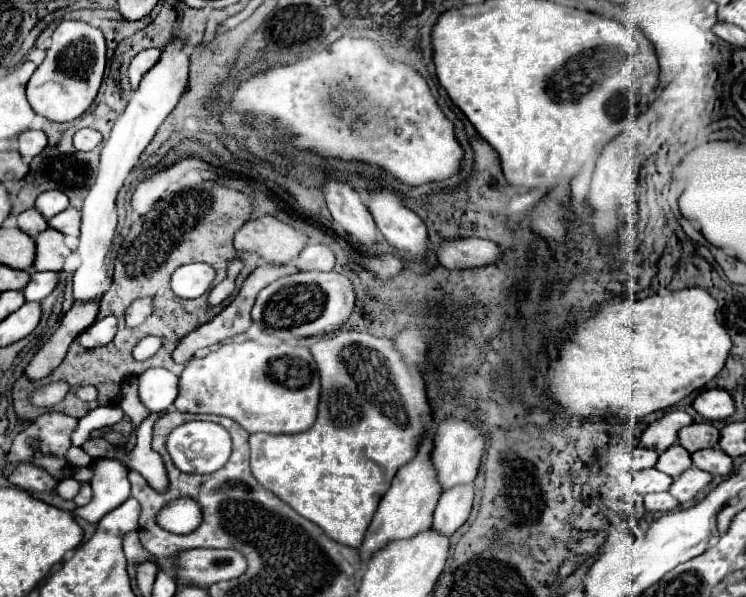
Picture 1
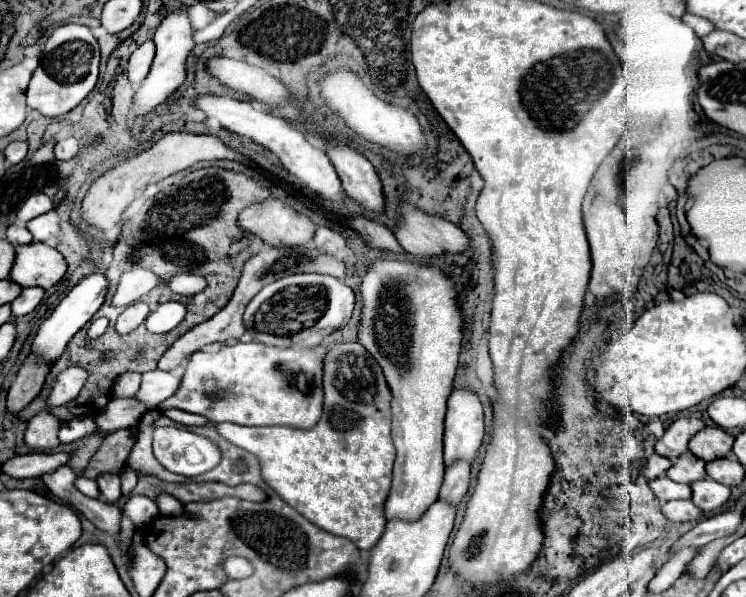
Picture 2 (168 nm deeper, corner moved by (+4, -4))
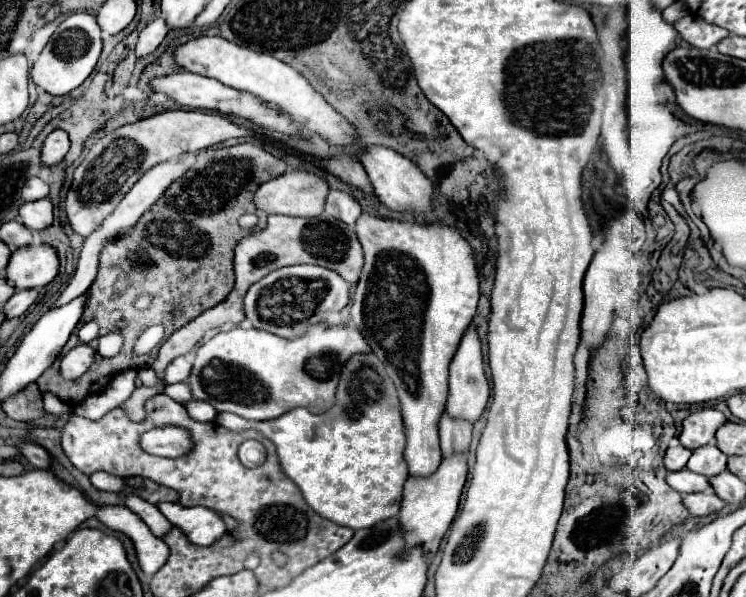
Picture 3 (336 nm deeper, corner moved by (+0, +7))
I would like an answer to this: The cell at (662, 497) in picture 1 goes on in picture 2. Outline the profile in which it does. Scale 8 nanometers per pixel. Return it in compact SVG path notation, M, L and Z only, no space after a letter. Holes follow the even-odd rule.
M679 499L679 501L667 501L661 511L665 513L665 517L669 521L675 521L675 523L687 523L687 521L699 521L703 519L703 511L689 499Z

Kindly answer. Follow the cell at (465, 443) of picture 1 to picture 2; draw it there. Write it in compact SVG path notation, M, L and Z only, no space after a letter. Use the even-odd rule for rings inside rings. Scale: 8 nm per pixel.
M453 389L445 417L445 463L451 465L457 459L471 463L481 447L483 435L483 405L479 397L469 389Z

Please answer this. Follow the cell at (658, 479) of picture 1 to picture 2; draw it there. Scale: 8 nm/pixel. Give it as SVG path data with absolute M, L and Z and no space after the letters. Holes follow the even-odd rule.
M661 477L661 479L653 479L649 481L649 487L653 489L653 493L665 503L671 499L691 499L691 487L683 485L683 483L675 483L669 477Z

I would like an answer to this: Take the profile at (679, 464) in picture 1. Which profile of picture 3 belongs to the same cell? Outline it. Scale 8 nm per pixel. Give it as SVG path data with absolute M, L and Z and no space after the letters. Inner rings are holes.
M705 444L693 450L687 462L687 470L703 476L717 476L721 474L721 470L727 468L725 464L727 464L727 456L715 444Z

